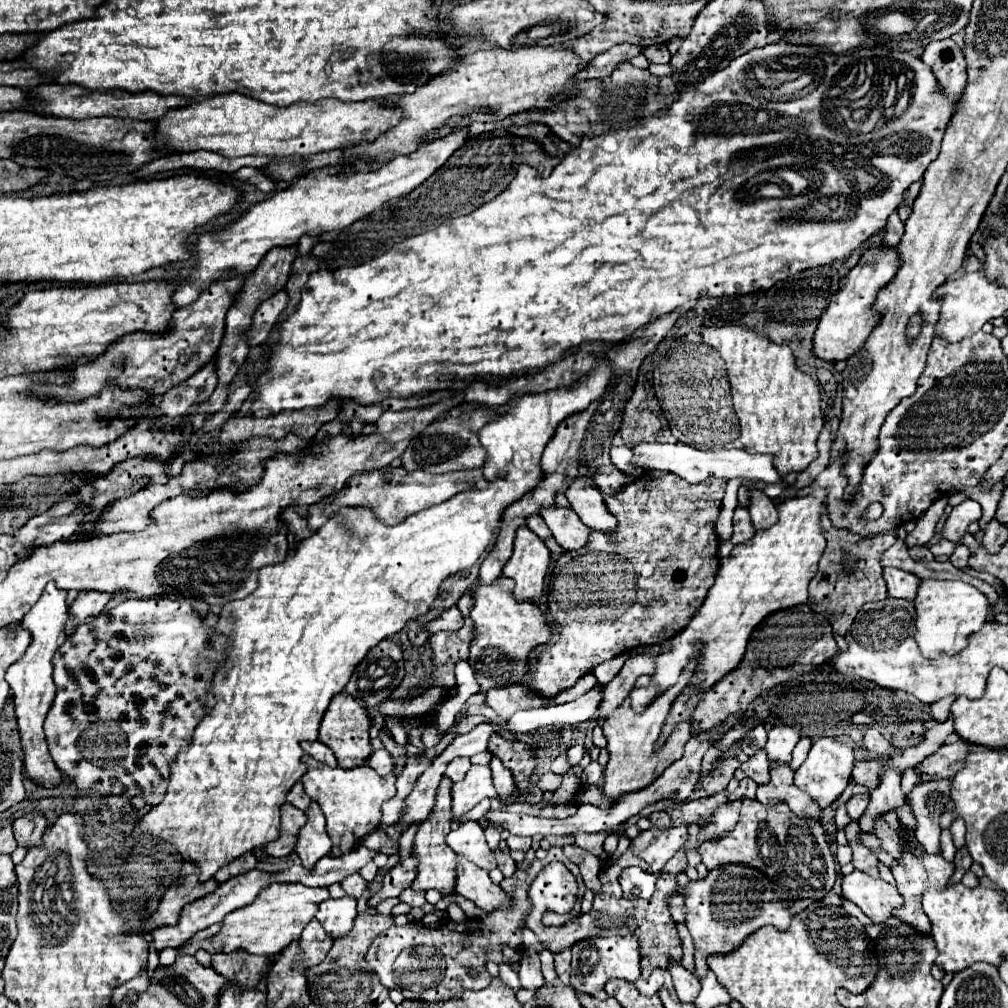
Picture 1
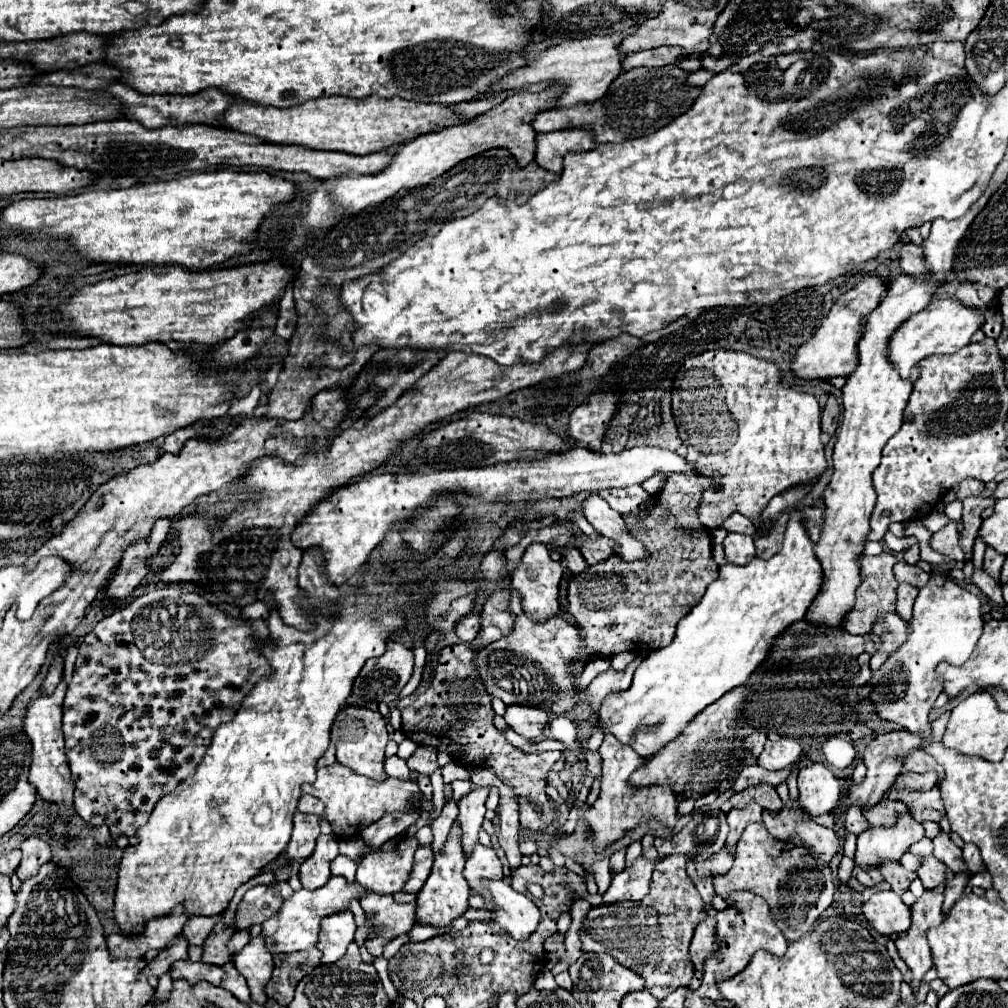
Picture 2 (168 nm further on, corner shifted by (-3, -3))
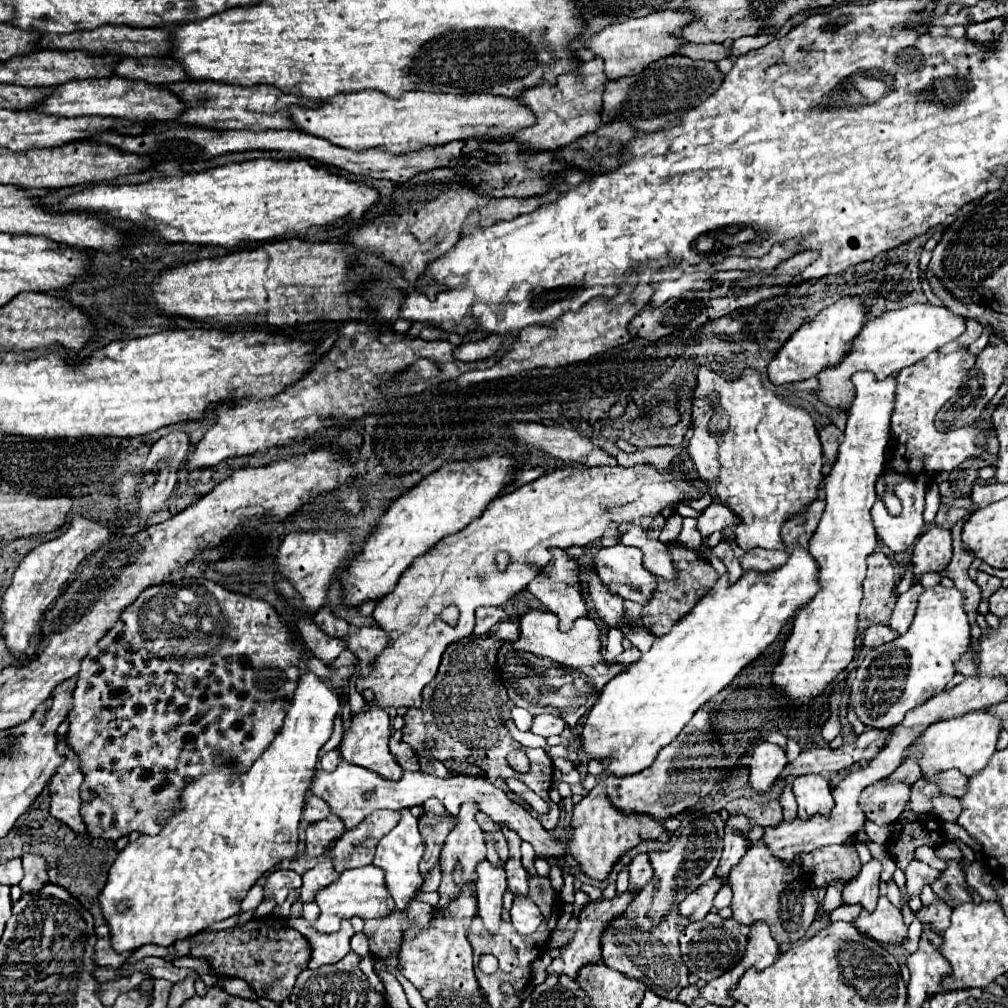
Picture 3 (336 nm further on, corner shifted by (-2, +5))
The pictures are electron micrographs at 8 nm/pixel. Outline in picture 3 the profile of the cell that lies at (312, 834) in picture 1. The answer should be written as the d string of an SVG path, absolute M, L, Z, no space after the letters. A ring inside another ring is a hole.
M327 851L327 853L325 853L325 859L319 861L317 867L309 869L307 873L303 873L303 887L301 887L299 899L301 899L303 903L315 901L317 891L329 887L337 877L339 877L339 873L333 869L333 861L331 861L329 851Z

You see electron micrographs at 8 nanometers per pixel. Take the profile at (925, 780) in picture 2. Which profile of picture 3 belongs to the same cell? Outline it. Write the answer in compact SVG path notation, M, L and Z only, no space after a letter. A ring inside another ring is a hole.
M881 781L869 785L867 789L863 789L861 797L859 797L859 805L865 813L865 819L871 821L871 823L877 823L877 825L889 825L893 823L905 809L909 801L909 787L905 783L889 783L889 785L883 785Z

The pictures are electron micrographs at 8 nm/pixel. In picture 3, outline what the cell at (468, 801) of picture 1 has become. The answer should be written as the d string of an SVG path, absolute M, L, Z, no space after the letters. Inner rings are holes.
M471 803L463 805L463 809L461 809L461 813L459 813L459 823L457 823L457 827L449 833L449 837L447 837L445 845L443 845L443 851L441 851L441 873L443 873L443 879L441 879L441 885L439 885L439 895L441 895L441 899L439 899L439 903L437 903L437 907L439 907L441 911L443 911L453 899L459 897L459 889L461 889L461 887L453 881L453 871L455 871L455 867L461 867L463 881L469 885L469 883L477 881L475 867L477 867L481 861L485 861L485 857L487 857L483 831L479 829L479 825L477 825L477 821L475 821L475 813L477 813L475 805L471 805Z

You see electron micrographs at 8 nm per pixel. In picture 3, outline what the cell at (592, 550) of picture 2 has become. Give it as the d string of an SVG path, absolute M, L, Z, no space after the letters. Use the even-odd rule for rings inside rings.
M617 543L597 551L595 567L605 587L621 599L645 605L657 587L657 577L643 567L643 553L637 547Z

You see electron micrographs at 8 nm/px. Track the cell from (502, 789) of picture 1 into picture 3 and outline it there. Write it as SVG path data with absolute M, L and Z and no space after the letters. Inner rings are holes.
M503 829L507 841L509 841L509 859L505 863L505 871L507 871L507 889L513 893L513 897L523 897L529 891L529 881L527 881L527 873L521 865L521 851L519 851L519 837L515 837L515 833L511 833L509 829Z

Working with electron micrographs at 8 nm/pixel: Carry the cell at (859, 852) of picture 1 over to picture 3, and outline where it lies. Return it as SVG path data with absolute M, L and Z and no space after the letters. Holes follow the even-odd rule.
M911 861L911 865L905 871L905 877L907 877L907 891L909 891L909 895L911 897L919 897L921 889L925 885L931 885L939 877L939 871L931 869L929 865L925 865L921 861Z

